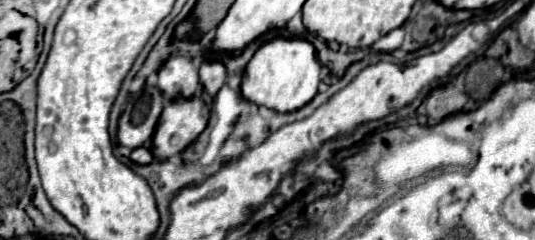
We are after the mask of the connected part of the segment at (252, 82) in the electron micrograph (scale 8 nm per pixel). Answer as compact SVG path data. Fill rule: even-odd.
M279 37L263 43L249 61L243 73L241 95L245 101L251 101L255 105L265 105L279 113L297 111L315 97L321 81L319 71L321 71L321 63L311 43L303 39Z

